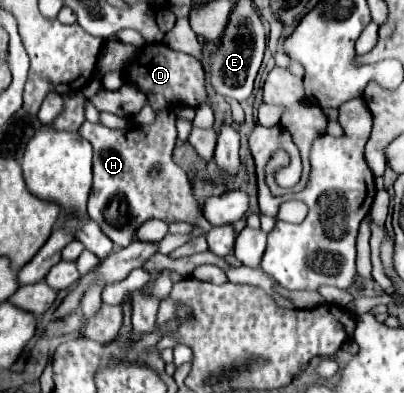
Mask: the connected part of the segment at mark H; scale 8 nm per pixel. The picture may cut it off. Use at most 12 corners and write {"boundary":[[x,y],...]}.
{"boundary":[[177,106],[91,122],[87,212],[125,248],[151,218],[213,228],[173,162]]}

